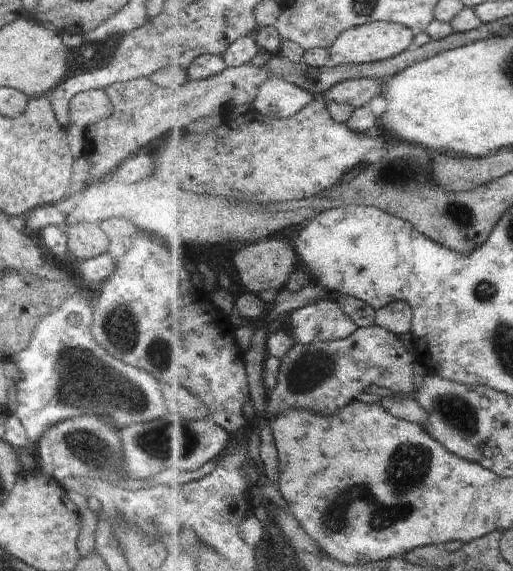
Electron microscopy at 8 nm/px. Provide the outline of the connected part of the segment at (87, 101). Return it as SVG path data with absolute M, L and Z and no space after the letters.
M89 89L77 93L69 101L69 125L86 129L87 127L110 117L112 104L104 89Z

